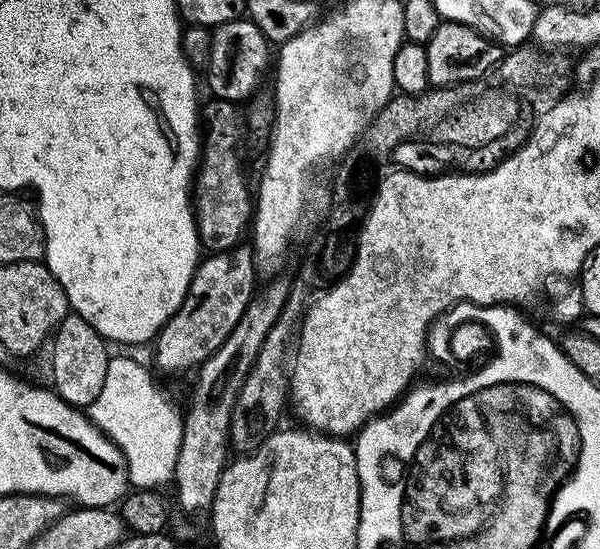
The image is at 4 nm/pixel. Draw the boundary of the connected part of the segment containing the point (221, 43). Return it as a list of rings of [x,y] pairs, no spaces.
[[[247,16],[215,26],[212,29],[210,59],[206,66],[208,89],[212,92],[209,94],[222,101],[244,103],[246,100],[247,102],[253,96],[251,93],[259,87],[264,72],[267,69],[269,72],[273,57],[273,46],[266,39],[266,35],[262,35],[262,31],[258,31],[258,27],[254,27],[254,23],[248,20]]]

